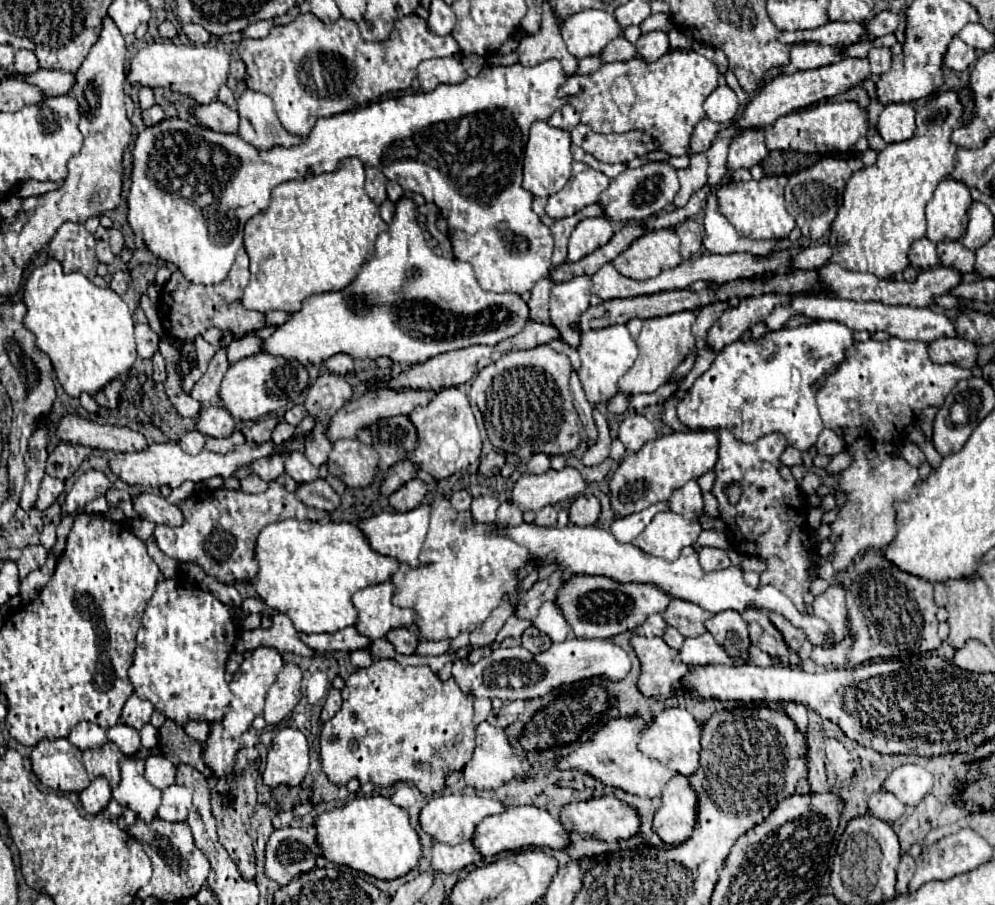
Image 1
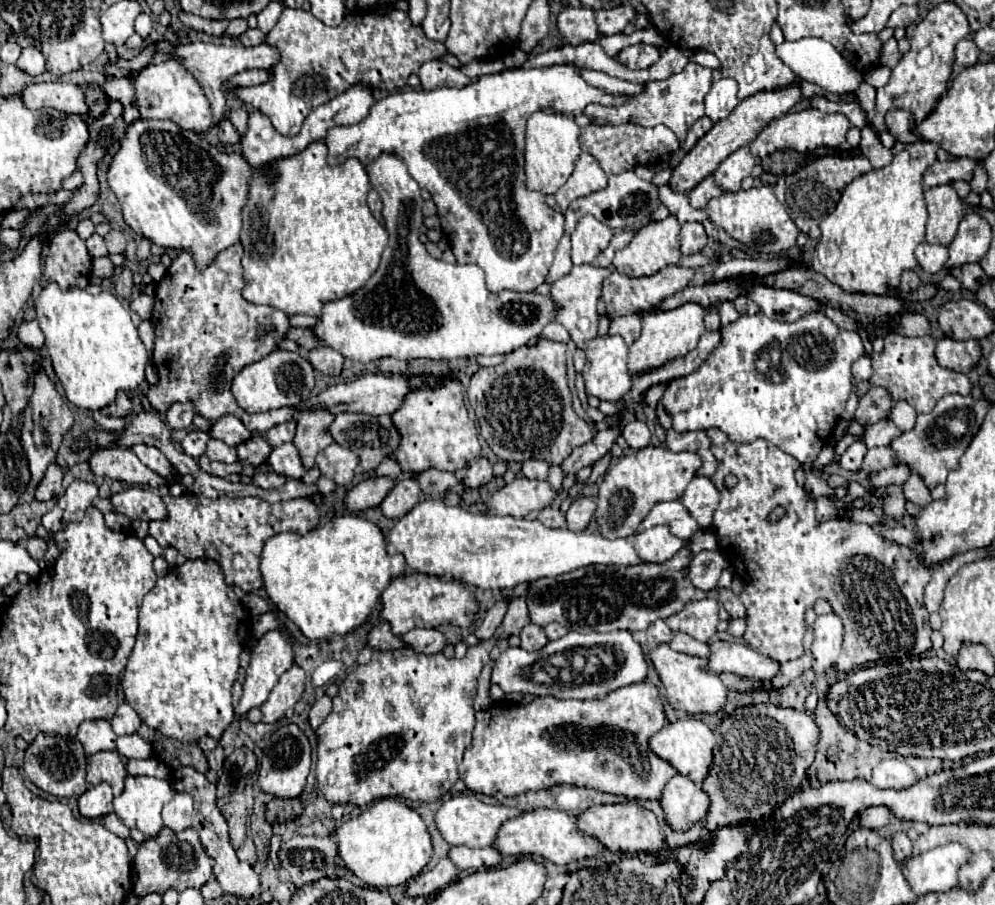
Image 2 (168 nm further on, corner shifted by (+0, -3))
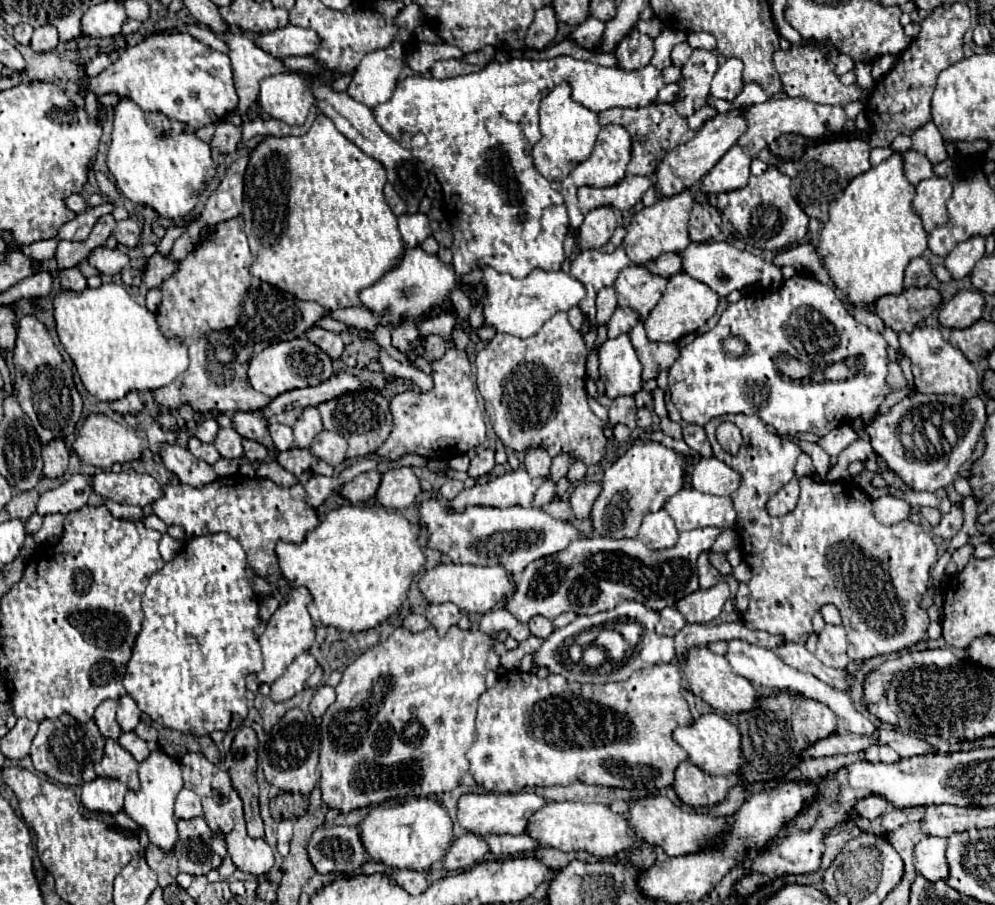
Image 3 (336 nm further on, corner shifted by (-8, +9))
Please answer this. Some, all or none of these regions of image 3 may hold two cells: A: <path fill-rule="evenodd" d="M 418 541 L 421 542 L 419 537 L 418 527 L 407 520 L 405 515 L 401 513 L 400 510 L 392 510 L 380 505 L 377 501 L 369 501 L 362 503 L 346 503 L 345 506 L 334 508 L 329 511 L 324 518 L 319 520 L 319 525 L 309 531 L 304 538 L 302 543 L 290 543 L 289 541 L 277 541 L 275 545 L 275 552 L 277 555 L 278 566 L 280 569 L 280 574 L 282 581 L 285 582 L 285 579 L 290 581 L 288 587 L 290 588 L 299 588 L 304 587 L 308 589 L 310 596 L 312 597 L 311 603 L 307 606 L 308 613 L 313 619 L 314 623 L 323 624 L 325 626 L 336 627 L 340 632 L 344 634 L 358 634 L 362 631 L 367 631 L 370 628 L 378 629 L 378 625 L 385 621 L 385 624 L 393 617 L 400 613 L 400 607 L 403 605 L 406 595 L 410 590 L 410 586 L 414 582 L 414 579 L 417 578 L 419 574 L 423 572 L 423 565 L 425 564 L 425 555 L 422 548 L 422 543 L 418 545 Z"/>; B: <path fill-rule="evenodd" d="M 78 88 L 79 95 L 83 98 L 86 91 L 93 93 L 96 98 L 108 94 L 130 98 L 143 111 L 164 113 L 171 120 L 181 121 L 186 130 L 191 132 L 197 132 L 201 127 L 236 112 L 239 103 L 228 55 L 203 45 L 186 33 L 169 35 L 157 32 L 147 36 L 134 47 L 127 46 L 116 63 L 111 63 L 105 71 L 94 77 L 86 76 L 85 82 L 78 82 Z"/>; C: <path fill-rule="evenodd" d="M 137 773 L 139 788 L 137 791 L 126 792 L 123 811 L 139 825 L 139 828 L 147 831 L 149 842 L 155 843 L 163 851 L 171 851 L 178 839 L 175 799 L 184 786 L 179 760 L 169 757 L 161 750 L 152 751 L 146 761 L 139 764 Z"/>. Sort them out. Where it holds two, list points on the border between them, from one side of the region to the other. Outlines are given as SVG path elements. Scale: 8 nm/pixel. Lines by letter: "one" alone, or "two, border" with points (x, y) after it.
A: one
B: one
C: one

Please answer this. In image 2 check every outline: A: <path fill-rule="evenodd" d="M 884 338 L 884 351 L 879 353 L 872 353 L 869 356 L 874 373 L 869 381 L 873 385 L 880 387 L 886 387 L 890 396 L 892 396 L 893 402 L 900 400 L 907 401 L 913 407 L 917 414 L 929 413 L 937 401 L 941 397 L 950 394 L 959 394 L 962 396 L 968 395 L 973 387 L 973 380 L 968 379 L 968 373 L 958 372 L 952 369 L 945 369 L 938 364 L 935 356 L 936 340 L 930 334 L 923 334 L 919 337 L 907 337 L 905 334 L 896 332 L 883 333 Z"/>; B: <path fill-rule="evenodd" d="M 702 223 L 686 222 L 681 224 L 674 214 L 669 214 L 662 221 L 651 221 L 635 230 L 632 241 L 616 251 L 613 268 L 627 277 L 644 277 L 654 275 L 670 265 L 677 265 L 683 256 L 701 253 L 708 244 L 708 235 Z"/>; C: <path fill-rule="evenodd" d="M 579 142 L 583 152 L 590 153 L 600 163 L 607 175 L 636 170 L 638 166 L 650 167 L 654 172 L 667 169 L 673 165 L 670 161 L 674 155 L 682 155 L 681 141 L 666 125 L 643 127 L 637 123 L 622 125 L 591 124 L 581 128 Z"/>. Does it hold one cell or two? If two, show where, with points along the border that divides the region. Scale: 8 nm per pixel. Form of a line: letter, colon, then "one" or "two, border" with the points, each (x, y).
A: one
B: two, border (681, 224), (679, 239), (680, 251), (683, 255)
C: one

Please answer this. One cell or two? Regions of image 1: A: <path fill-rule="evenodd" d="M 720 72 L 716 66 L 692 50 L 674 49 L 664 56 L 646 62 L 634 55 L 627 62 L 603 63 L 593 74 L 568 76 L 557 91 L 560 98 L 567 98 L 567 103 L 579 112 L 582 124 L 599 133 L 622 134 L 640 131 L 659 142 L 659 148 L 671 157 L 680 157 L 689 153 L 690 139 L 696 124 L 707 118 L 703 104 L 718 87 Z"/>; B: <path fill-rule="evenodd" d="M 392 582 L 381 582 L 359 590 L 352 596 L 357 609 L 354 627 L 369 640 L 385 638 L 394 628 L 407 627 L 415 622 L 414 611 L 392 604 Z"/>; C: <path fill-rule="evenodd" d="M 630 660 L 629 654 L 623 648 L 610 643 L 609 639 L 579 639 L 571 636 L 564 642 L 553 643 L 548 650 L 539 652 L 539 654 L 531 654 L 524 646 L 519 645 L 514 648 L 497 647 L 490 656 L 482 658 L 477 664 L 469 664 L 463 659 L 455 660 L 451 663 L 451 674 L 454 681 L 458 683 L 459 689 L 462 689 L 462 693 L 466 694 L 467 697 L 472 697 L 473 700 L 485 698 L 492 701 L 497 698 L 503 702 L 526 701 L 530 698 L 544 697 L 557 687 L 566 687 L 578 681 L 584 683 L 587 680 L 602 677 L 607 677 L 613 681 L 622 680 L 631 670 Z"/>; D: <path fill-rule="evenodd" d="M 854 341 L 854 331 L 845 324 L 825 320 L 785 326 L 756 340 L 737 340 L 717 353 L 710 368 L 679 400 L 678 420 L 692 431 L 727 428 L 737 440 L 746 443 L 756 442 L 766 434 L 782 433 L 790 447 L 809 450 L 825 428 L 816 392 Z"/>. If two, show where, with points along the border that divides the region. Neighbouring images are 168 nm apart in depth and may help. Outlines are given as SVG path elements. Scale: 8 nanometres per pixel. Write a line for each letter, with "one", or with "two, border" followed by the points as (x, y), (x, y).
A: one
B: one
C: one
D: one

